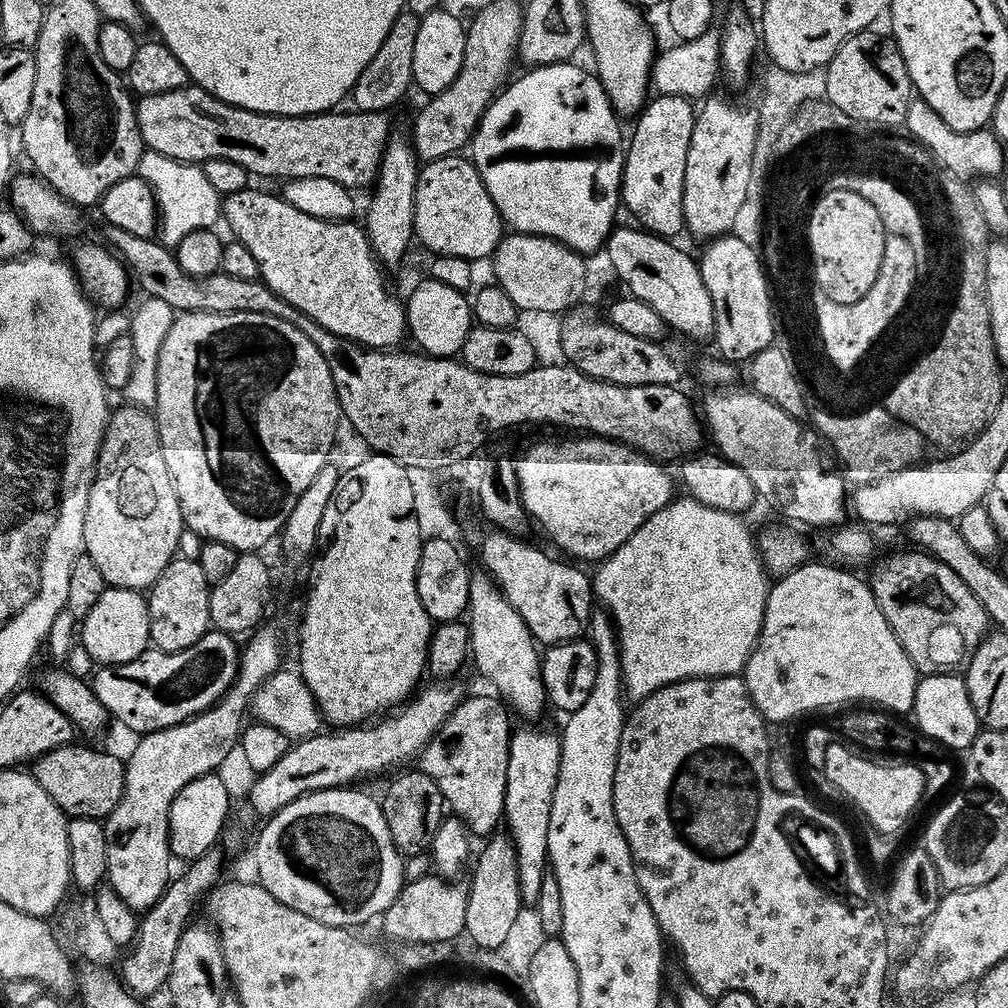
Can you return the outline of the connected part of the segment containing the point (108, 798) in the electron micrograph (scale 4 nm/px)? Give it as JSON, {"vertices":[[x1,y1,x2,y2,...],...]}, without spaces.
{"vertices":[[79,743,63,744,44,753,31,765,30,771,65,816,103,821,114,810,114,806,118,806,124,793,125,761,108,752,99,752,96,749,99,747]]}

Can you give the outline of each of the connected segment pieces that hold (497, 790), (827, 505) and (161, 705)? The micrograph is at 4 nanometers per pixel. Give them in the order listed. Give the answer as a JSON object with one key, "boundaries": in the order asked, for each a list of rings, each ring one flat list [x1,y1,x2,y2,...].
{"boundaries":[[[465,695,418,756,419,771,436,783,445,805,473,837,479,838,495,833,496,823,499,825,504,815,506,766,514,731,513,725,508,725,509,709,492,696]],[[716,390,713,391,716,392,713,394,713,396,708,396,704,400,704,412,702,408,702,420,706,425,707,435,709,432,709,434,712,435,713,442,716,443,716,447,714,447,715,451,719,453,719,455,723,457,725,461,741,467,742,470,746,472,747,477,750,478,751,482,753,482,757,497,759,497,761,501,764,499,765,502,768,503,778,515,785,516,785,518,783,518,785,521,794,522,792,520,797,520,797,522,800,524,809,524,809,526,812,528,824,528,823,530,832,530,837,526,843,525,845,523,844,506,846,510,846,492,844,496,846,481,842,475,841,469,837,467,832,460,831,462,833,465,830,461,824,460,823,454,820,453,810,441,808,441,807,434,800,429,801,421,797,419,797,417,786,414,778,406,774,406,774,402,770,402,766,398,762,398,757,392,753,392,751,390,745,390,745,392,732,391,736,390]],[[210,630,194,646,177,652,164,652,155,646,149,647,138,658,125,664,109,664,101,667,91,677,90,683,98,698,108,707,109,713,116,716,135,734,157,732,188,720,200,712,212,708,228,693,232,683,236,681,236,674,240,671,241,649,236,648,237,641,224,632]]]}

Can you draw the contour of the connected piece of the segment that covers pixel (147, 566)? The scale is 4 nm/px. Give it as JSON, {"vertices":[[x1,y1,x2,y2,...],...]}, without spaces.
{"vertices":[[123,407,117,412,115,409,109,415,104,439,100,441,96,474,88,491,83,551,90,558,94,558,98,570,102,570,105,585,147,590,177,555,179,538,185,530,184,515,170,470,163,462,159,430,156,428,153,413,140,407]]}

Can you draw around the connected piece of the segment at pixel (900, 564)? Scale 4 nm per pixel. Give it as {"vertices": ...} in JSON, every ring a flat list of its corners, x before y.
{"vertices":[[911,551,896,552,885,560,877,559,871,565,871,568,873,567,872,580,870,579,872,593,890,630,894,630,902,650,910,657,912,665,917,670,924,674,959,673,967,669,974,650,989,631,988,611,984,609,982,602,978,602,978,598,974,598,970,586,966,586,966,582,962,582,962,578,958,578,958,574,950,570,950,566,946,566,934,556,929,556,927,551]]}

